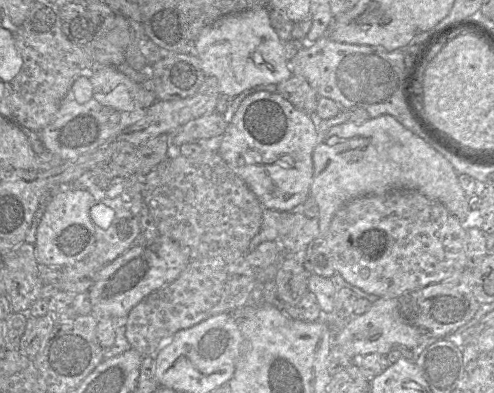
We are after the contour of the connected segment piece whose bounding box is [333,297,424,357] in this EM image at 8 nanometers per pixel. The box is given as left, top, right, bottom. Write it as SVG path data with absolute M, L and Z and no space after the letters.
M379 297L367 312L356 316L335 333L333 343L343 347L354 357L370 353L386 356L394 346L404 346L411 350L418 348L422 337L422 333L401 315L398 298Z

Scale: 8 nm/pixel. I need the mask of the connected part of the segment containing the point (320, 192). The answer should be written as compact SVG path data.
M380 115L376 118L369 118L363 123L354 123L352 121L348 121L339 125L335 125L328 130L325 134L324 141L317 143L313 150L312 154L313 160L313 182L310 188L310 195L314 198L316 204L318 205L319 214L318 214L318 222L319 222L319 231L320 237L325 237L326 233L329 230L330 223L335 213L347 202L352 199L358 197L365 197L370 195L384 195L391 190L414 190L430 200L437 201L445 206L445 208L454 215L460 222L464 221L465 218L469 214L469 205L468 205L468 196L463 191L462 187L458 182L458 174L454 170L451 163L441 155L435 148L433 148L430 144L428 144L425 140L420 138L419 136L412 133L410 130L405 128L396 118L391 115Z

